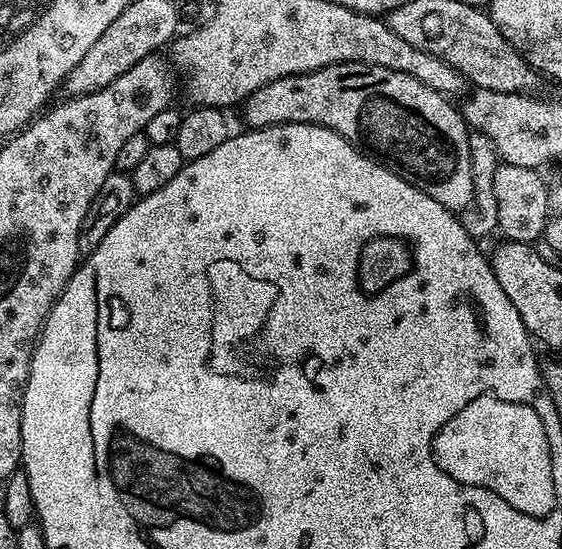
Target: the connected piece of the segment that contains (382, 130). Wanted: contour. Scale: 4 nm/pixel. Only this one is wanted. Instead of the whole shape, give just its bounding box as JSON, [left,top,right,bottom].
[240,64,474,214]

